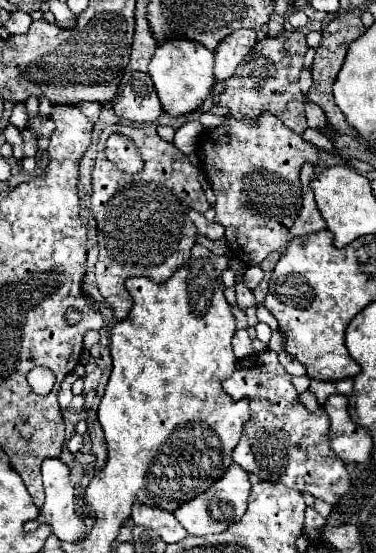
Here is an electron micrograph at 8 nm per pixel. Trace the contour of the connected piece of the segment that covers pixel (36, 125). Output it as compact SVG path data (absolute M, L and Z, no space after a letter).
M35 117L35 119L29 119L29 125L27 129L35 135L35 137L51 137L53 129L55 129L55 121L53 119L43 119L43 117Z

